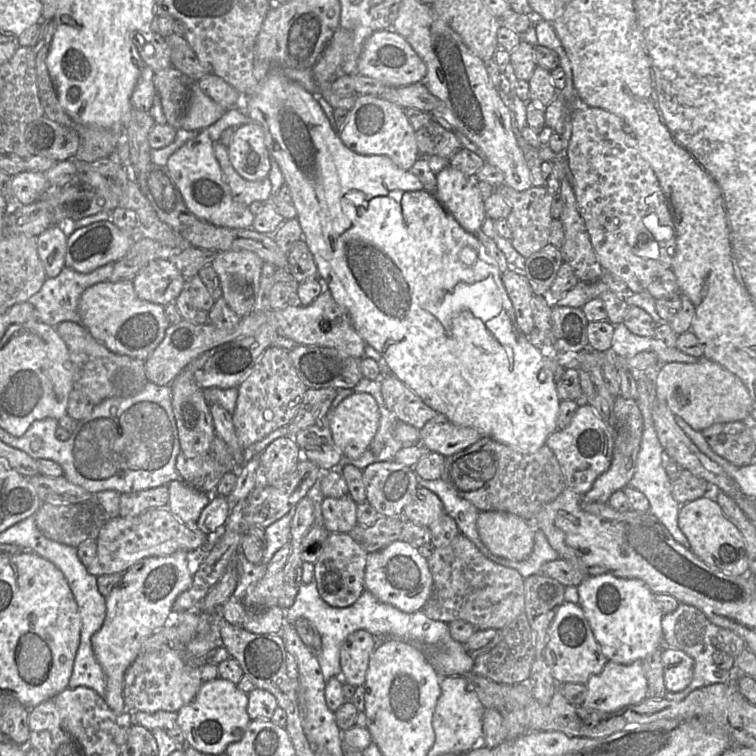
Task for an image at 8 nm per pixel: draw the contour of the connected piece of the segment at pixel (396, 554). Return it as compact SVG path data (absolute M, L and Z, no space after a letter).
M396 540L379 551L369 553L365 568L365 589L379 601L393 605L406 613L422 610L433 586L428 561L411 544Z

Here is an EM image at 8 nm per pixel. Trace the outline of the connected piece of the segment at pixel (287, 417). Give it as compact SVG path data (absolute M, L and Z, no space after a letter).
M276 346L267 348L238 387L238 398L232 419L243 449L264 439L278 428L288 426L302 404L308 388L293 366L288 351Z

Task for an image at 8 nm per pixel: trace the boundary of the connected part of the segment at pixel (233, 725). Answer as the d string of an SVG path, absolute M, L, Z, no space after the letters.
M217 677L204 683L194 700L179 709L176 722L185 735L186 745L205 754L220 755L229 744L241 740L251 721L247 706L246 693L230 680Z

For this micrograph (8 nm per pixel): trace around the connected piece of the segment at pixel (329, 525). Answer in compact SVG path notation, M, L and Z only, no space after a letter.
M349 494L324 498L321 503L324 527L330 533L349 533L358 524L357 506Z

